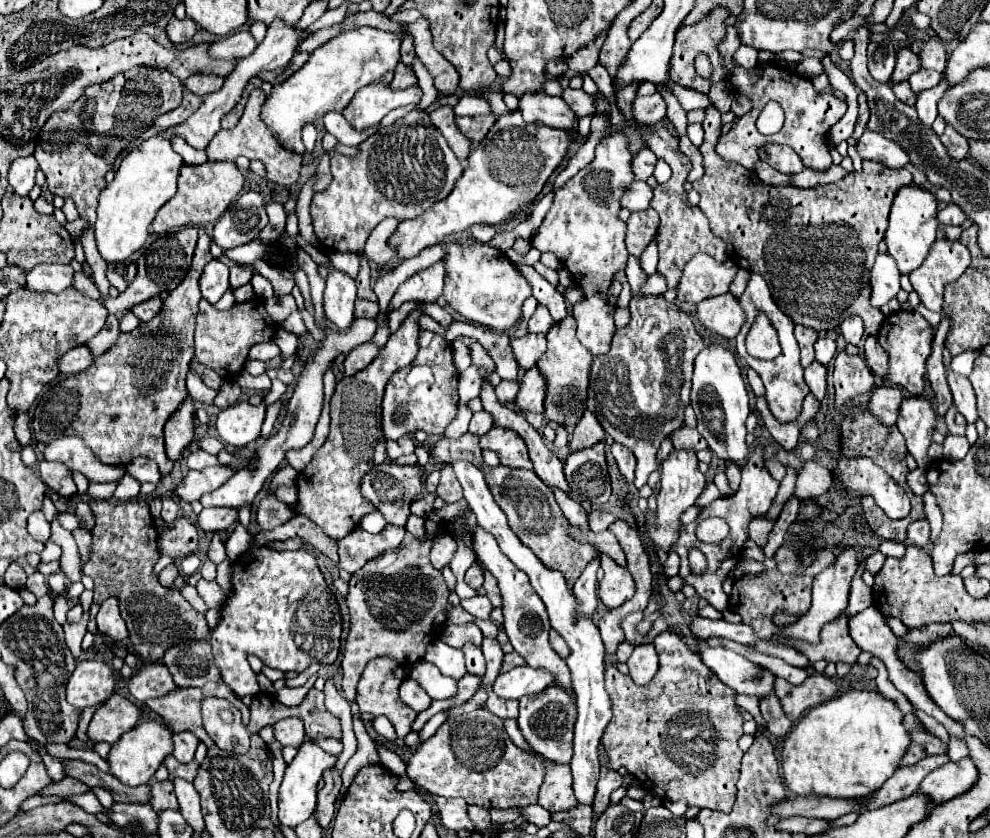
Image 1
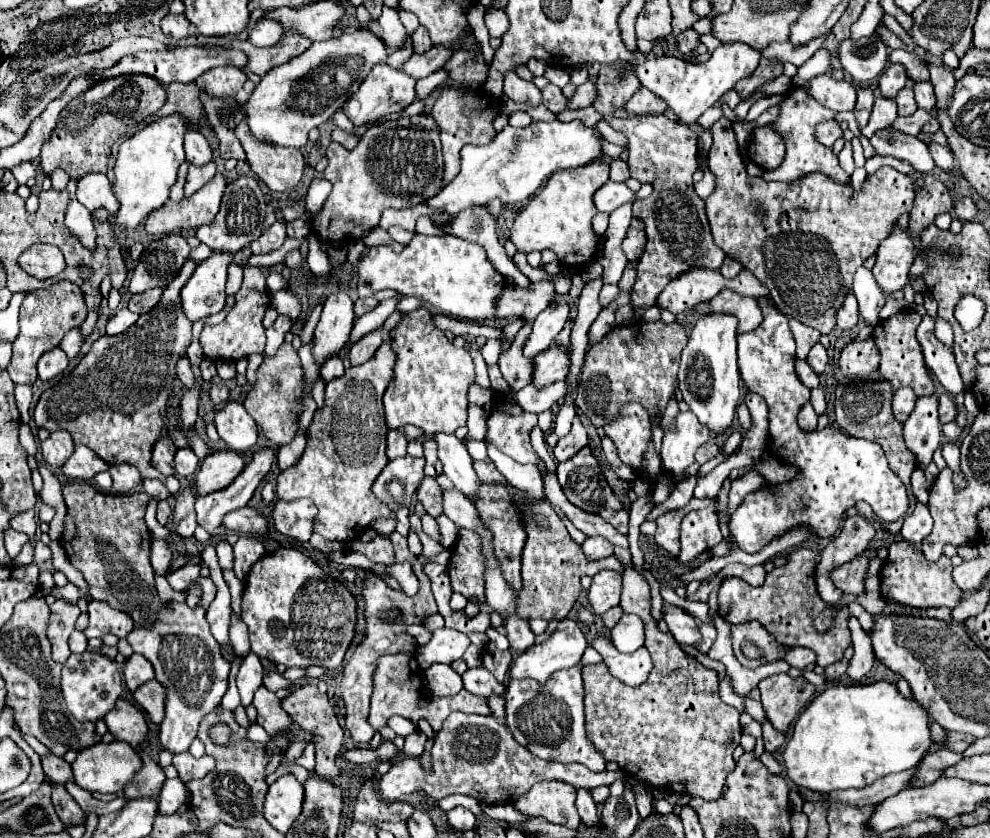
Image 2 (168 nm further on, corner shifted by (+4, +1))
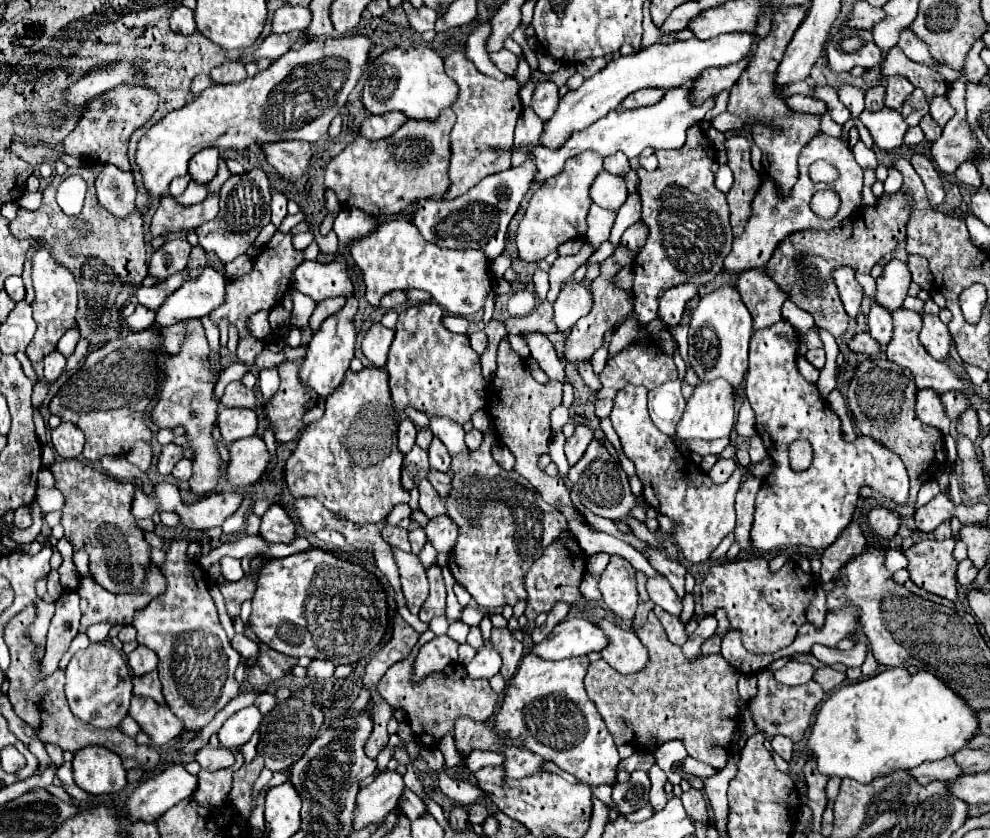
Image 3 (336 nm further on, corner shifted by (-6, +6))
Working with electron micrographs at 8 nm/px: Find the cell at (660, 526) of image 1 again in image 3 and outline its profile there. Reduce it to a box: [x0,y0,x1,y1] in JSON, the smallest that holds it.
[676,380,734,438]

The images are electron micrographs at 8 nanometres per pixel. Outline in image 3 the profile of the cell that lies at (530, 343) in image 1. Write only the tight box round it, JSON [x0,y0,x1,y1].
[554,280,592,332]

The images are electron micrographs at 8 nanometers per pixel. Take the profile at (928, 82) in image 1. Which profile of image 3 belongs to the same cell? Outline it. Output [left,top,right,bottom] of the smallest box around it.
[930,98,954,126]

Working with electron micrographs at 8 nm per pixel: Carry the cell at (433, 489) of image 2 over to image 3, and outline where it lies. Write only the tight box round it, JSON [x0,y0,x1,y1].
[418,480,446,518]

